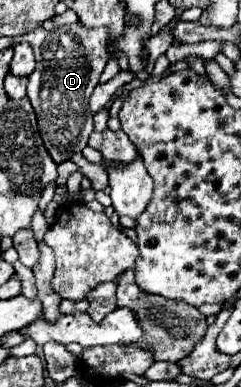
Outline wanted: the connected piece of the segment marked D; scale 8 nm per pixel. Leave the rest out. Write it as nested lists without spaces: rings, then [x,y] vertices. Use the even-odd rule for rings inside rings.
[[[77,21],[55,27],[51,31],[39,27],[33,33],[23,35],[21,41],[29,41],[33,45],[37,59],[37,69],[29,77],[27,97],[35,109],[39,131],[51,159],[55,163],[63,163],[71,153],[83,151],[89,135],[93,133],[93,115],[87,109],[87,101],[111,57],[107,49],[109,29],[91,29]],[[63,49],[67,57],[63,57]]]

